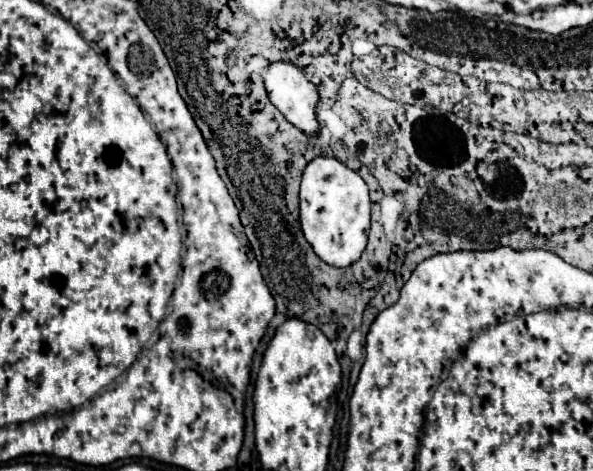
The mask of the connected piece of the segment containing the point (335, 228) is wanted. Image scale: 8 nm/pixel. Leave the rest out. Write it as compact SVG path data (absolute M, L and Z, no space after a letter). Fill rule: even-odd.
M334 157L312 159L300 185L300 225L316 255L334 265L348 267L360 259L370 231L370 197L364 179Z

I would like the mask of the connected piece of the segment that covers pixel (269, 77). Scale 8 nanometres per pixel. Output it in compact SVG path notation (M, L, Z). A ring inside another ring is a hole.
M274 61L268 65L266 75L264 75L264 87L268 93L270 103L290 121L294 127L298 127L306 135L318 135L320 133L320 123L316 119L316 107L320 103L320 95L316 85L306 77L302 67L296 67L290 61Z

